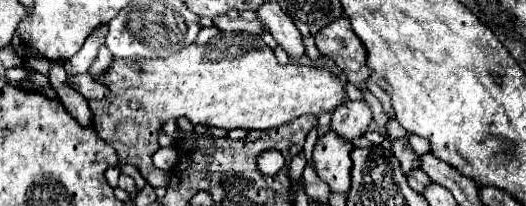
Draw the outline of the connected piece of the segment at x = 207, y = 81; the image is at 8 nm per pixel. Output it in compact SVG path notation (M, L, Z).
M237 31L237 33L217 33L205 47L189 45L187 49L171 55L167 59L155 61L119 61L113 59L113 65L107 69L101 83L109 87L109 95L103 101L89 101L93 111L93 129L97 129L99 137L111 145L119 155L119 165L131 163L135 165L149 185L165 187L169 182L168 173L156 168L152 155L159 149L157 133L169 119L187 117L193 125L205 127L223 127L223 129L273 129L283 123L295 121L301 115L331 113L335 107L343 105L349 97L345 93L345 85L341 77L325 67L309 67L297 63L281 65L275 57L275 51L263 43L259 35Z

